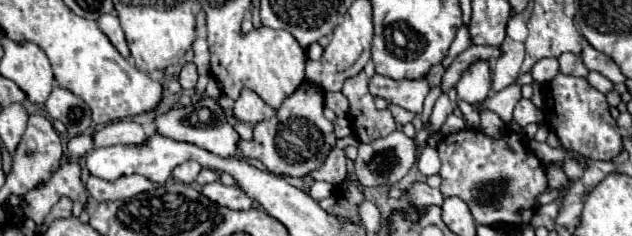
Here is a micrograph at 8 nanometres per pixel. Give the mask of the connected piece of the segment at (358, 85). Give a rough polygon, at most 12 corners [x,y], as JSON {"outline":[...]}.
{"outline":[[366,72],[348,78],[354,136],[364,144],[396,130],[390,110],[378,110]]}

